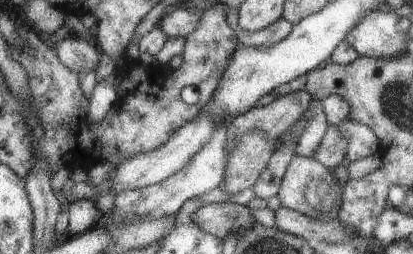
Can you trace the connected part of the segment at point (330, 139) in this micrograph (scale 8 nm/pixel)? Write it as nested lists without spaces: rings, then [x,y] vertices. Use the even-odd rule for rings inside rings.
[[[328,125],[312,158],[332,170],[348,153],[348,143],[348,137],[340,132],[337,125]]]

